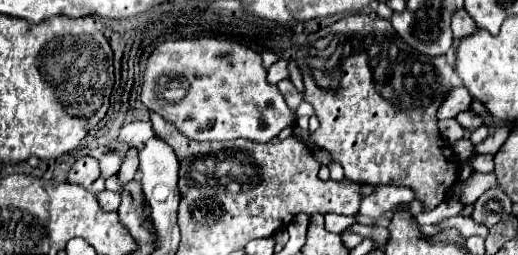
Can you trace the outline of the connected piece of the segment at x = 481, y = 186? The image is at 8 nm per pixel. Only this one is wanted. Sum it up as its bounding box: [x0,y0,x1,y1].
[460,173,496,207]

